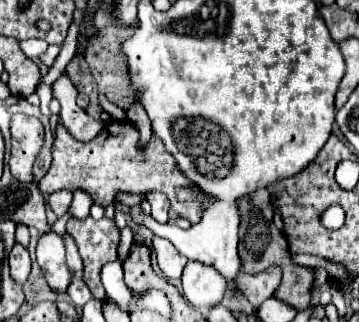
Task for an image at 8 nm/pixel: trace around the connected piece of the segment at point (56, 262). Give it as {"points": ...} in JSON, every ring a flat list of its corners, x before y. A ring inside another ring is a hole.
{"points":[[54,231,44,233,38,241,36,257,38,257,42,271,46,273,46,281,50,285,50,289,66,291,66,287,70,283,70,271,68,271,66,261,64,261,64,239,62,239,62,235,58,235]]}

